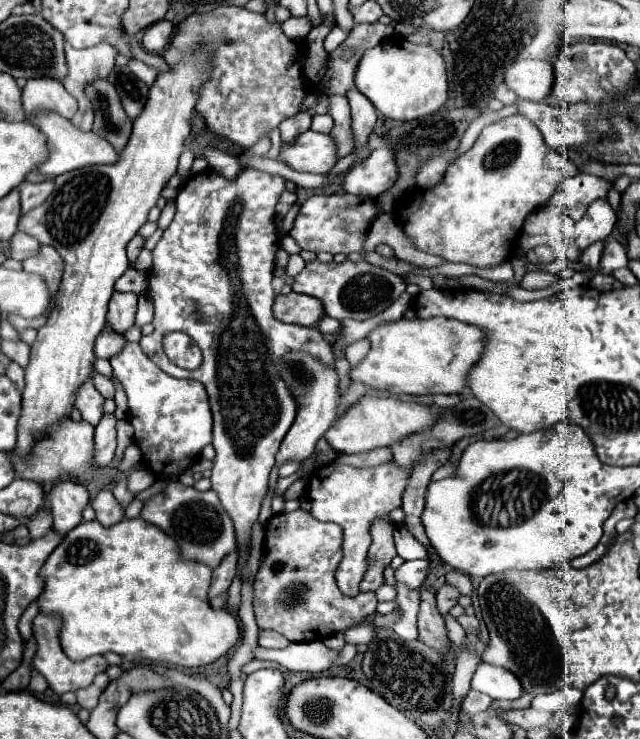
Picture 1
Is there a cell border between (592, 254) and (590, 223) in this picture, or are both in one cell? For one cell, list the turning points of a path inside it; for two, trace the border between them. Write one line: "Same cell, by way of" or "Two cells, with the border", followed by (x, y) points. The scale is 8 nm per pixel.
Two cells, with the border (582, 251), (585, 250), (585, 248), (591, 246), (591, 244), (604, 241)

